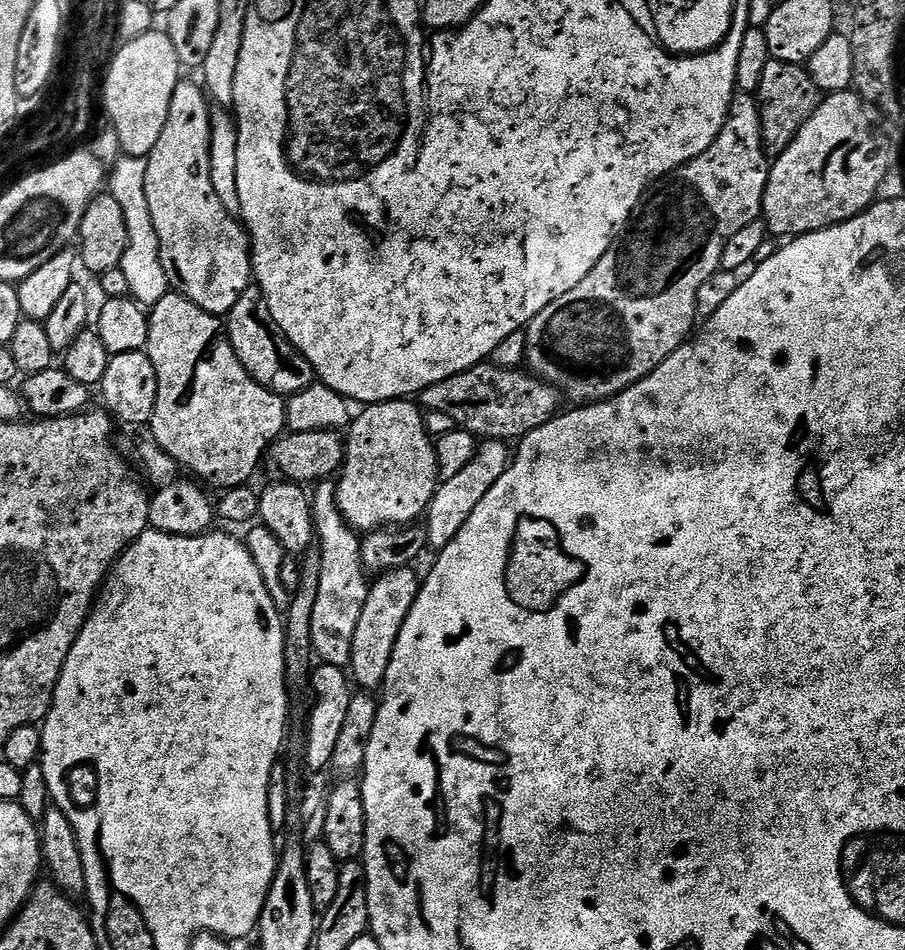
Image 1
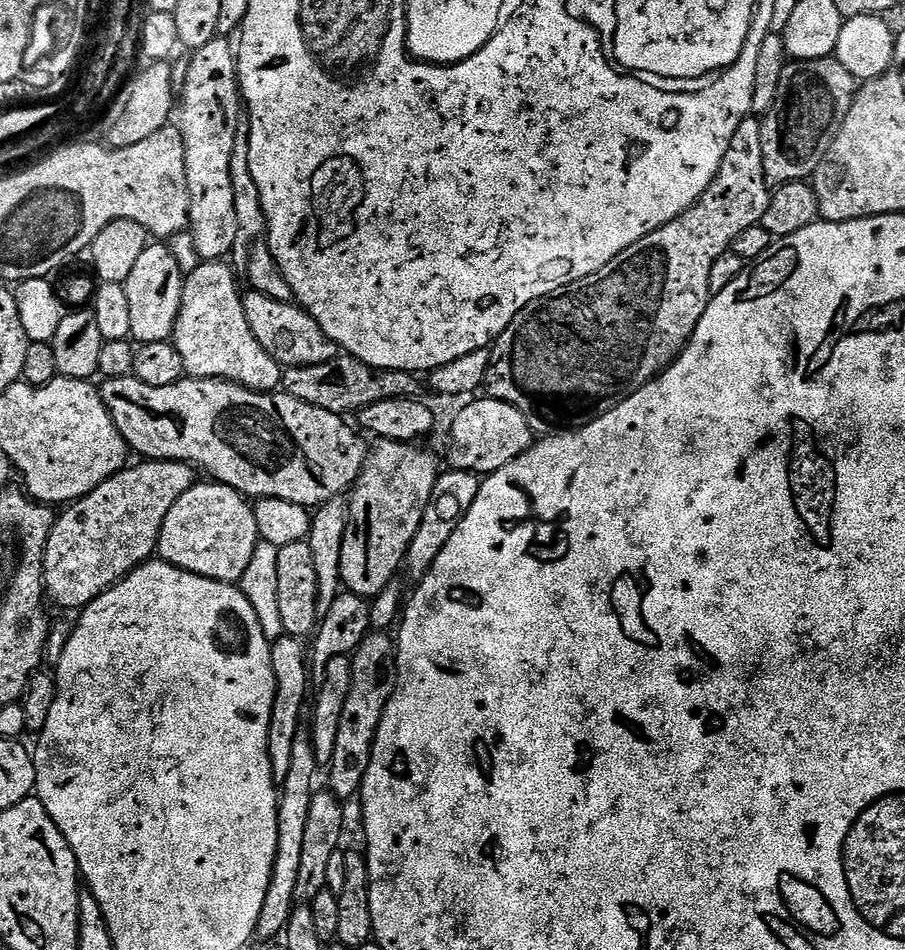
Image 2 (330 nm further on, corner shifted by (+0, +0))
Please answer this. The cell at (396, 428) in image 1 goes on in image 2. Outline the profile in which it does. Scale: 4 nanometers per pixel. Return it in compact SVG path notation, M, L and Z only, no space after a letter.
M377 439L371 445L368 453L368 462L364 466L363 472L360 474L359 480L356 481L350 492L350 503L348 506L348 525L346 526L346 538L342 542L342 566L340 567L340 578L343 587L350 592L357 592L359 596L371 598L377 596L390 581L397 579L399 570L401 571L404 564L404 556L408 552L410 542L414 538L414 534L418 534L418 526L422 522L422 514L426 514L426 506L430 506L430 498L434 494L434 486L438 482L442 468L441 465L436 465L436 460L428 452L423 452L420 446L409 442L407 444L399 444L396 440L381 440Z

